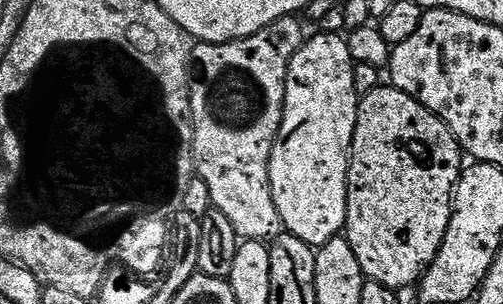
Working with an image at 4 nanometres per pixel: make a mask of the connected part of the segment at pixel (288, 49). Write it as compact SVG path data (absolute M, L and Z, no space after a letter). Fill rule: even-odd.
M297 16L281 17L251 37L223 45L198 43L193 46L198 53L190 50L190 75L198 74L198 81L190 81L190 120L198 117L198 151L194 157L202 157L202 171L197 176L210 192L209 204L226 216L239 238L247 241L266 243L283 232L270 190L270 152L282 122L286 68L304 44L298 20Z

